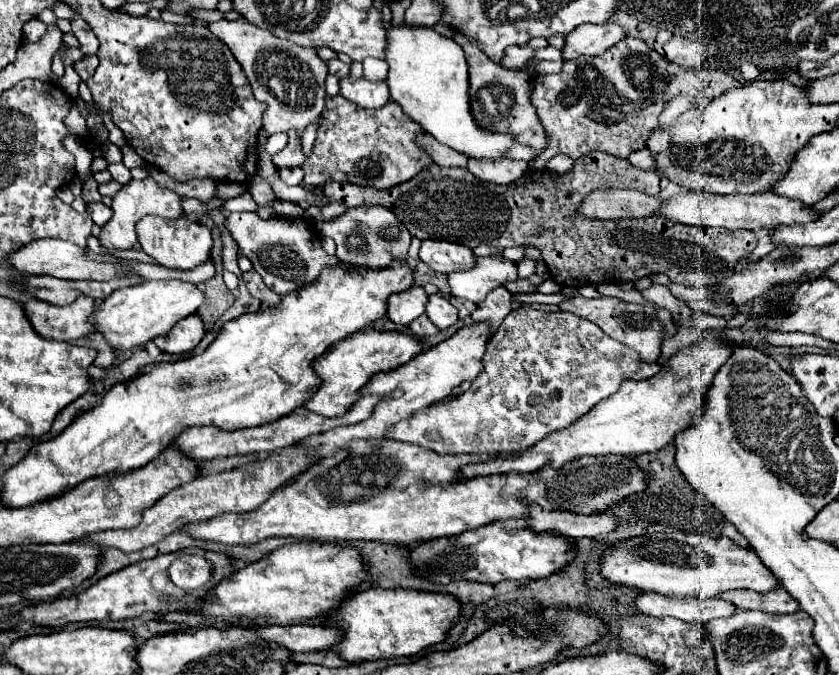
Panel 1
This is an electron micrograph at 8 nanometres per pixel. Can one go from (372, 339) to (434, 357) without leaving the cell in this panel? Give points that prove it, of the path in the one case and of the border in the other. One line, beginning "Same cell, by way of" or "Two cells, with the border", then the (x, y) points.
Two cells, with the border (361, 397), (362, 389), (371, 381), (375, 374), (382, 371), (388, 372), (399, 366), (404, 366), (424, 351), (426, 347)

